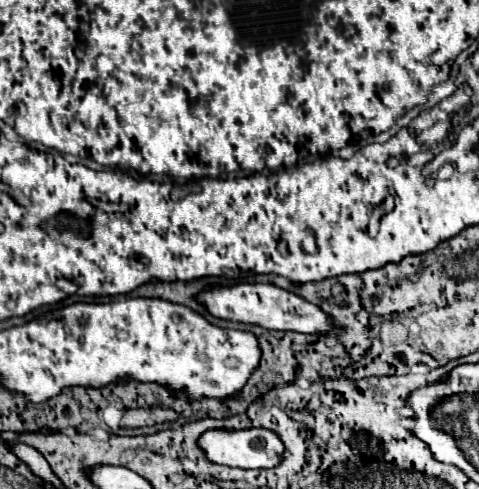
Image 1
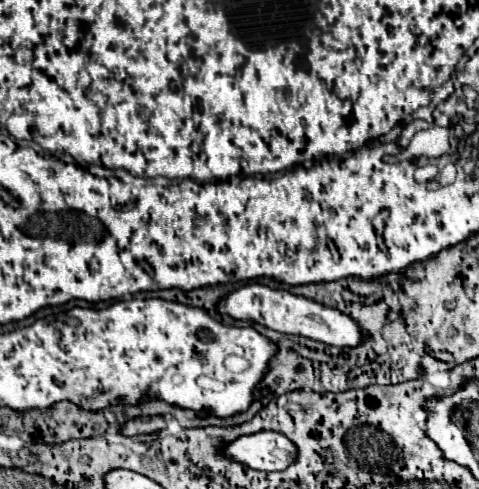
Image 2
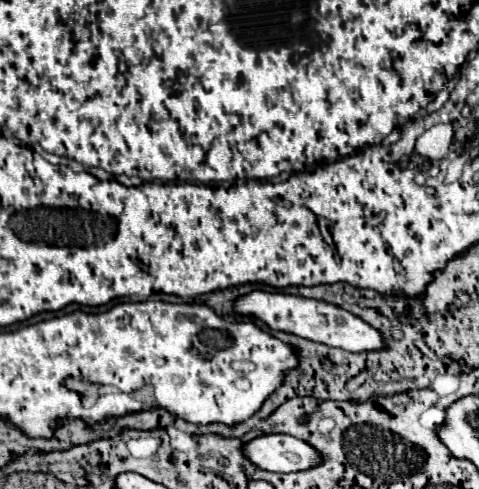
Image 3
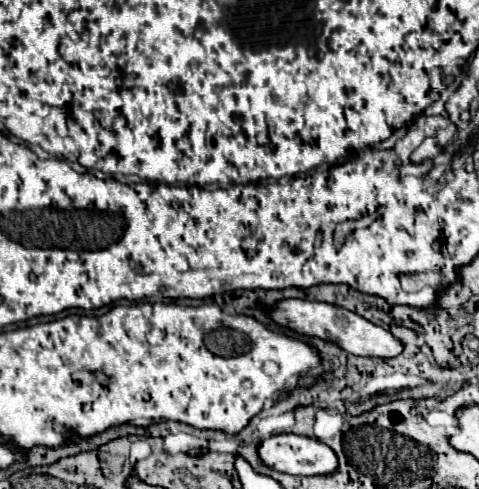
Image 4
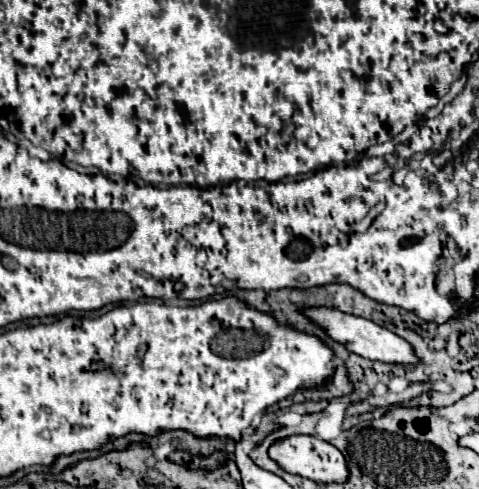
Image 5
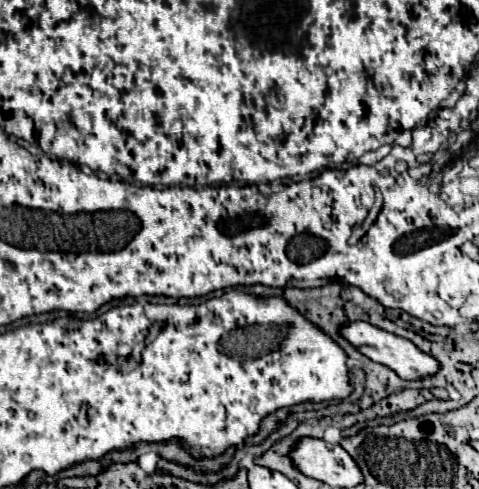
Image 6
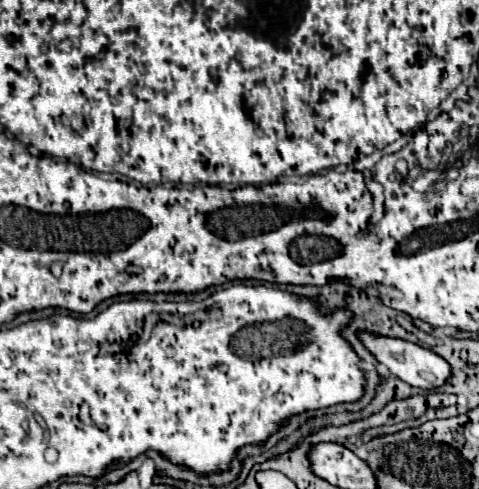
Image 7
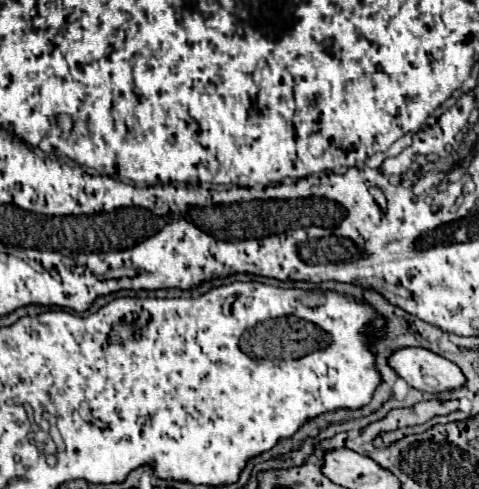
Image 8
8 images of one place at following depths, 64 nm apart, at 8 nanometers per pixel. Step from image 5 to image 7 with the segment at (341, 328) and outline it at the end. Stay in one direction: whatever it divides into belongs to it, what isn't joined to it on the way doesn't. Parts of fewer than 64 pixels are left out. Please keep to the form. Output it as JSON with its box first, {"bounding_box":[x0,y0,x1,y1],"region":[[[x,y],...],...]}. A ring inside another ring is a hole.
{"bounding_box":[360,332,452,390],"region":[[[362,332],[360,338],[366,344],[366,348],[378,358],[378,362],[384,364],[390,370],[390,374],[398,376],[400,380],[404,380],[410,386],[418,386],[418,388],[424,388],[424,390],[436,390],[452,376],[450,364],[428,348],[422,348],[422,346],[406,342],[406,340],[398,340],[398,338],[376,336],[376,334],[370,334],[370,332]]]}

